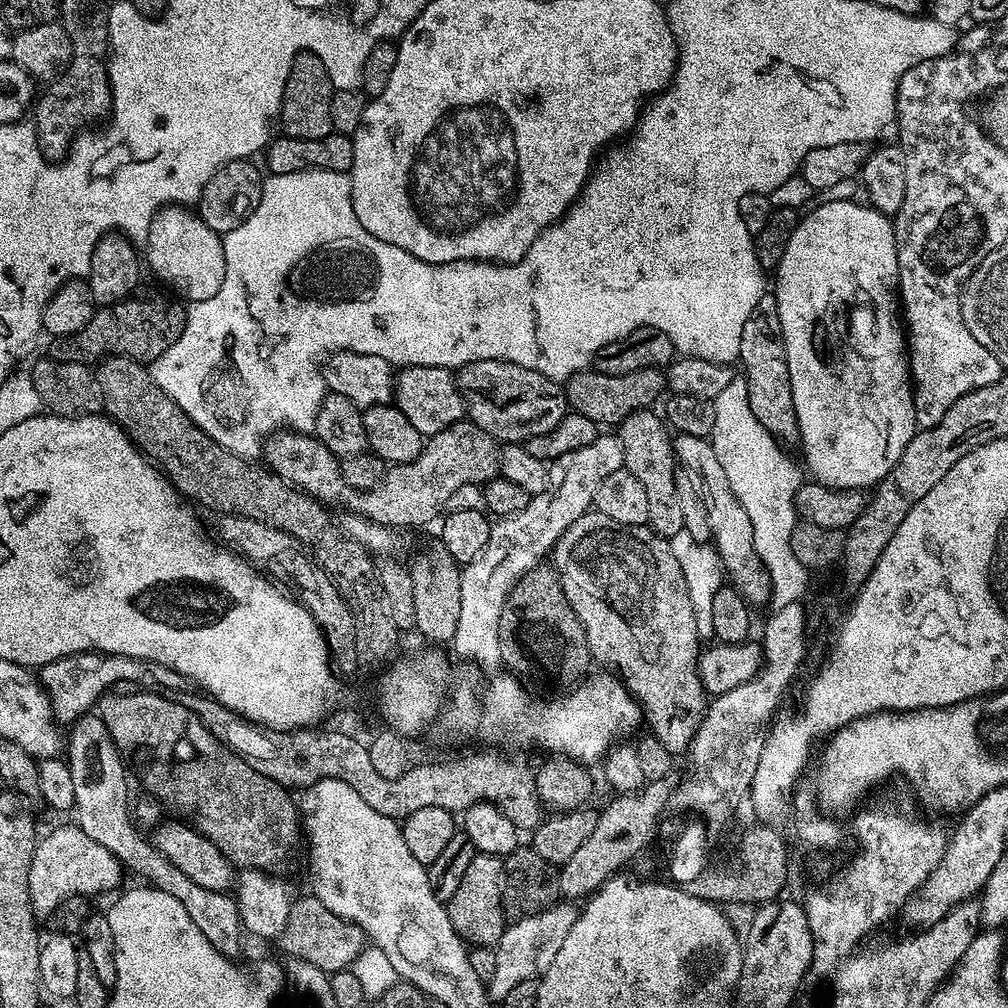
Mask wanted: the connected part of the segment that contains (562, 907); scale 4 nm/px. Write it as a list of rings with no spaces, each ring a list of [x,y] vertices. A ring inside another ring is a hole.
[[[557,902],[545,912],[511,921],[494,948],[496,965],[492,980],[486,984],[489,1000],[501,1002],[520,982],[543,976],[558,950],[562,950],[562,942],[566,942],[566,934],[570,934],[570,926],[574,926],[577,915],[577,909],[571,903]]]

